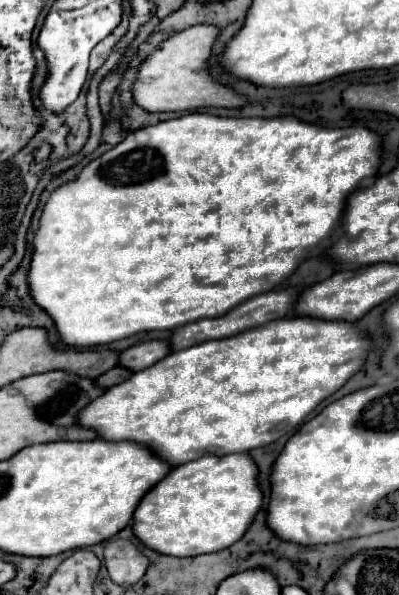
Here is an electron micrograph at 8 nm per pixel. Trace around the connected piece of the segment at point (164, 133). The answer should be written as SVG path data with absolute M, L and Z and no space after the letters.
M185 114L175 120L165 120L155 126L145 126L131 132L109 152L91 160L73 182L55 188L41 212L39 228L33 238L33 256L27 274L29 296L53 320L61 340L67 346L91 348L129 338L139 332L175 330L185 322L201 318L217 318L249 300L251 296L273 290L309 256L311 248L327 240L339 224L345 198L357 190L363 178L375 176L379 168L381 138L361 126L349 128L321 128L301 122L291 116L283 118L219 118L211 114Z

